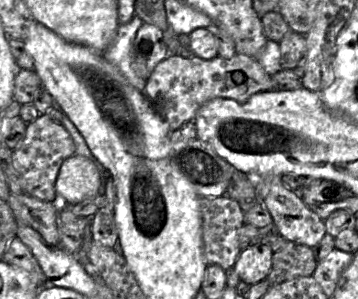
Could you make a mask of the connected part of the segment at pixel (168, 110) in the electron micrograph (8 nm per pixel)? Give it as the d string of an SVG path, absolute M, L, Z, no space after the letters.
M236 54L230 59L217 56L211 60L168 55L157 64L147 79L143 93L175 132L183 124L193 121L200 107L212 99L245 101L254 94L271 90L271 86L271 75L256 58L244 54Z

